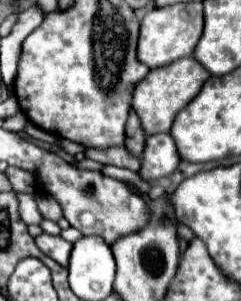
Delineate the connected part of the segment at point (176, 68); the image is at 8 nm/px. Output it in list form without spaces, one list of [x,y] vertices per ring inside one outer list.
[[[184,57],[180,61],[174,61],[172,65],[156,67],[152,69],[134,89],[132,97],[132,107],[136,109],[146,135],[154,133],[168,133],[172,129],[172,123],[178,115],[180,109],[184,109],[202,89],[204,81],[210,77],[210,73],[194,59],[194,57]]]

